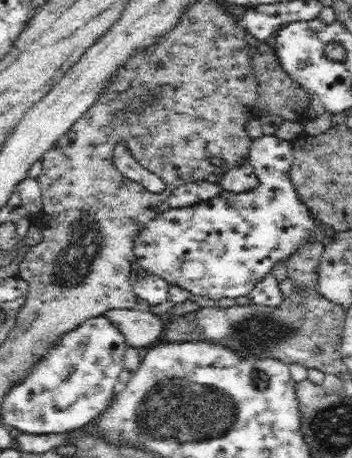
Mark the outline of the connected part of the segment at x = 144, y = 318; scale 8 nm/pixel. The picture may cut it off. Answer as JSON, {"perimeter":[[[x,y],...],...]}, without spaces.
{"perimeter":[[[136,307],[134,309],[113,309],[104,314],[117,328],[119,328],[126,339],[126,344],[131,347],[147,347],[152,346],[155,340],[160,339],[161,333],[164,331],[167,318],[165,316],[156,316],[151,311],[144,308]]]}

